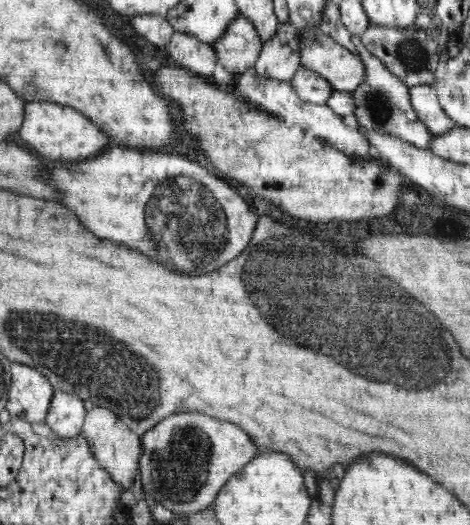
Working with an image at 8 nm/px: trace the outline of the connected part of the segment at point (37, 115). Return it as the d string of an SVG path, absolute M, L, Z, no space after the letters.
M33 100L26 103L25 120L19 129L19 138L33 150L37 156L49 161L83 161L83 158L97 156L109 142L109 136L99 130L93 122L87 122L83 114L69 106L59 106L49 101Z

